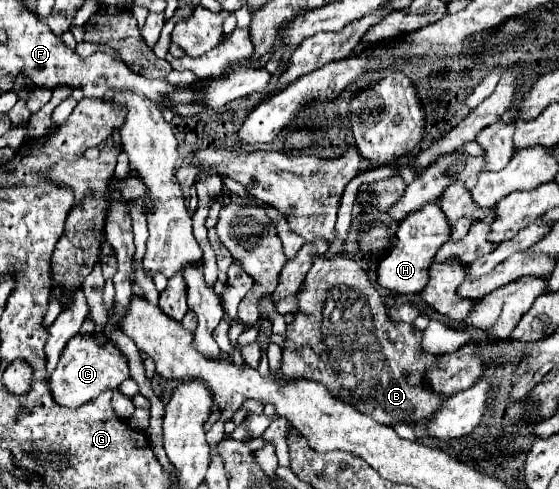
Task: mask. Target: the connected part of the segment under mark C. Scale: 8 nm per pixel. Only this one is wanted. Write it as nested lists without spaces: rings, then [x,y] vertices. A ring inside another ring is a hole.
[[[78,334],[68,342],[56,370],[50,374],[50,392],[60,406],[78,408],[94,400],[100,392],[118,388],[126,378],[130,378],[128,358],[112,342],[108,342],[106,346],[98,346],[94,336],[84,338]]]

